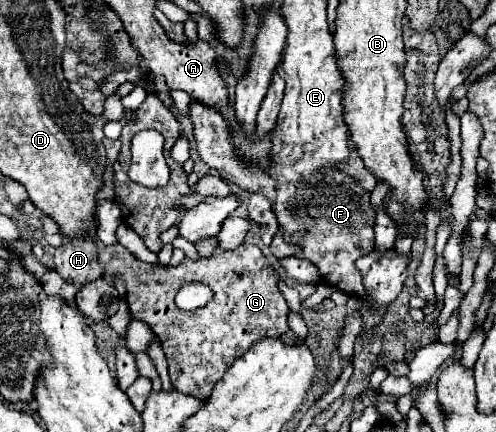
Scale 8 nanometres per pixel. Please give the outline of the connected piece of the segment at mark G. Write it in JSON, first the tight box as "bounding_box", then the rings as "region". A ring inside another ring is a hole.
{"bounding_box":[101,243,295,399],"region":[[[243,243],[241,247],[237,247],[237,251],[221,251],[219,247],[215,249],[215,255],[211,259],[197,259],[191,261],[185,257],[185,261],[179,267],[171,267],[171,265],[149,265],[143,263],[139,259],[135,259],[123,245],[109,245],[101,249],[101,265],[105,267],[105,279],[113,281],[113,273],[119,273],[125,279],[125,299],[129,305],[129,313],[133,319],[145,321],[153,333],[157,335],[159,345],[165,351],[167,363],[169,363],[169,375],[171,381],[175,385],[175,389],[183,395],[191,395],[197,399],[207,399],[215,387],[215,383],[221,379],[221,375],[229,369],[229,365],[245,355],[249,351],[249,347],[265,337],[275,337],[281,339],[285,345],[293,345],[295,343],[295,333],[289,329],[287,325],[287,313],[289,307],[285,303],[285,297],[281,295],[277,281],[279,281],[279,273],[273,269],[273,265],[267,261],[267,257],[261,253],[259,247]],[[183,283],[205,283],[211,287],[213,291],[213,299],[195,311],[183,311],[175,305],[175,295],[179,291],[179,287]]]}

